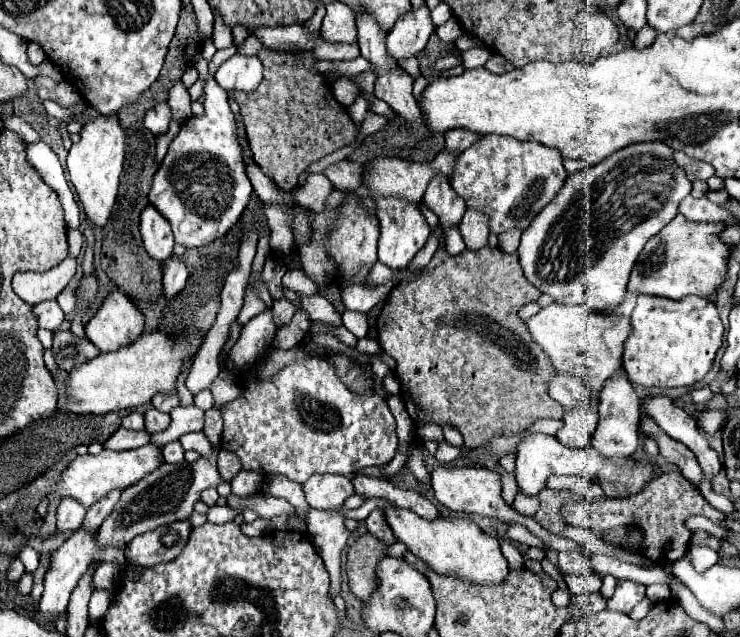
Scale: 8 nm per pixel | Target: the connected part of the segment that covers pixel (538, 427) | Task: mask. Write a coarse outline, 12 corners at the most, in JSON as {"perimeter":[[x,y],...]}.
{"perimeter":[[538,420],[526,432],[556,434],[560,420]]}

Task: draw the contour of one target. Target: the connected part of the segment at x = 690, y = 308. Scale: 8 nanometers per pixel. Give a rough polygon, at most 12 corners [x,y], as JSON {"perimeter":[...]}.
{"perimeter":[[638,296],[630,382],[700,382],[722,346],[716,304]]}

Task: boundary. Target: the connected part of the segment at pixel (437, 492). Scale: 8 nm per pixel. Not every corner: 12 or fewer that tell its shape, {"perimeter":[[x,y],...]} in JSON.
{"perimeter":[[438,466],[430,486],[452,512],[520,522],[558,552],[582,548],[502,500],[484,466]]}

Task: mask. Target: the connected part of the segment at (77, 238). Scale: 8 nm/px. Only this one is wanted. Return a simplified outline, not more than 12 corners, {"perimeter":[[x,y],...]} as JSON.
{"perimeter":[[78,229],[68,231],[69,256],[81,252],[83,235]]}

